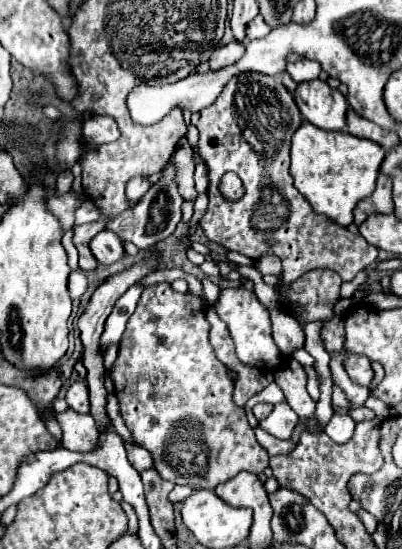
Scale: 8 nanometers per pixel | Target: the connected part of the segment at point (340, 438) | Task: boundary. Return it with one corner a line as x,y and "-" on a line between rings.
335,415
327,427
325,427
325,433
335,441
335,443
345,443
349,441
349,437
353,435
353,419
347,417
347,415

